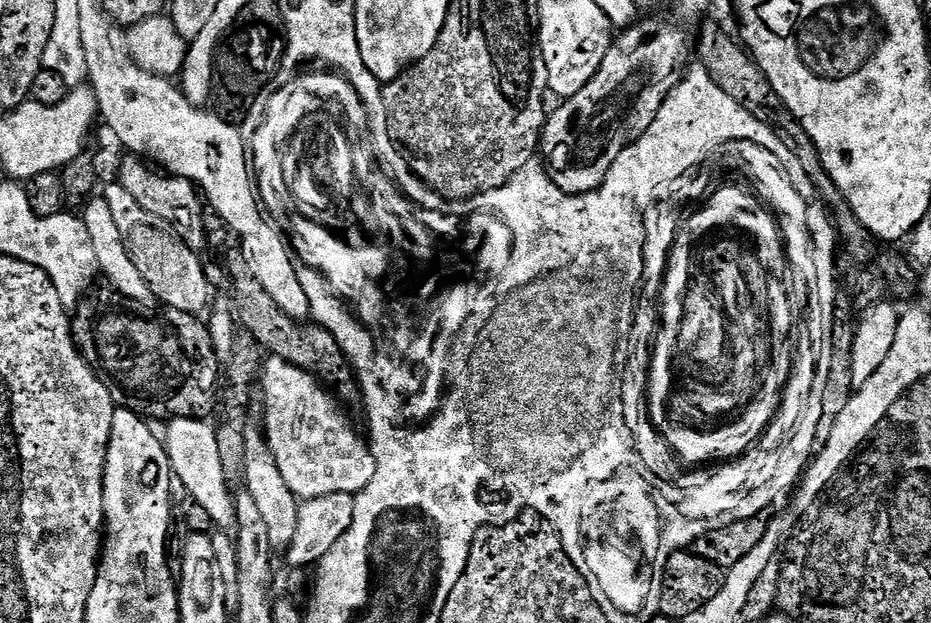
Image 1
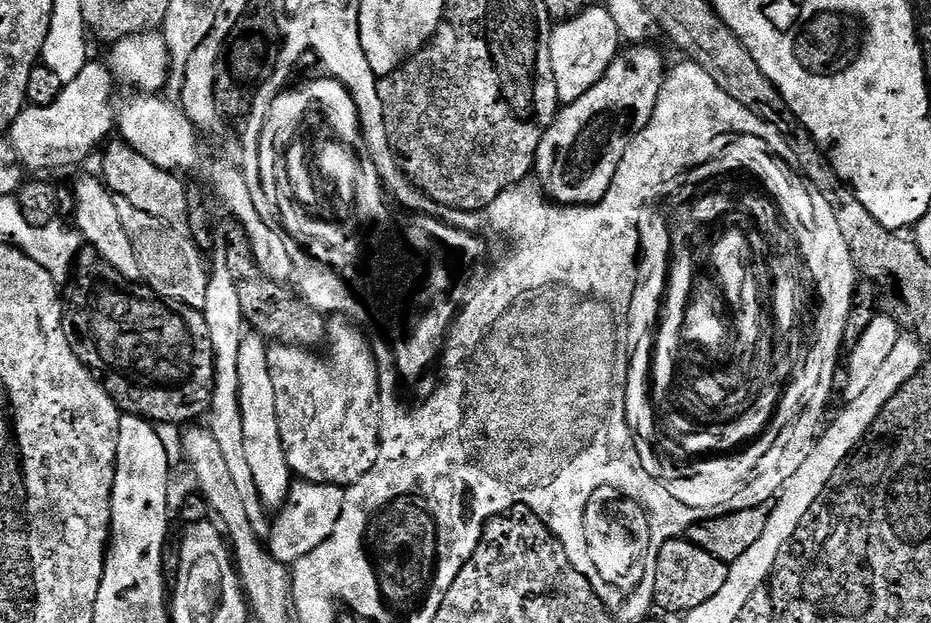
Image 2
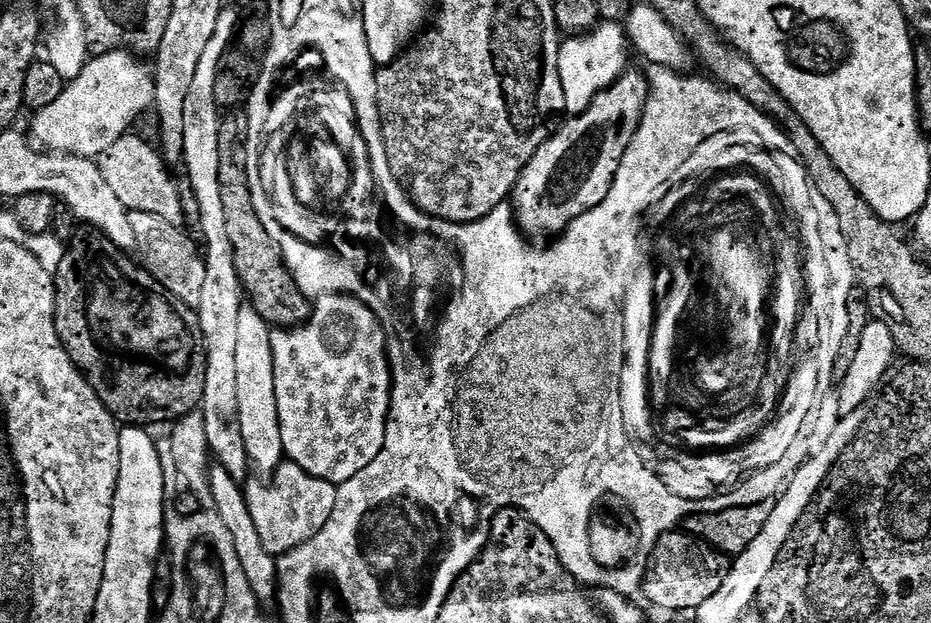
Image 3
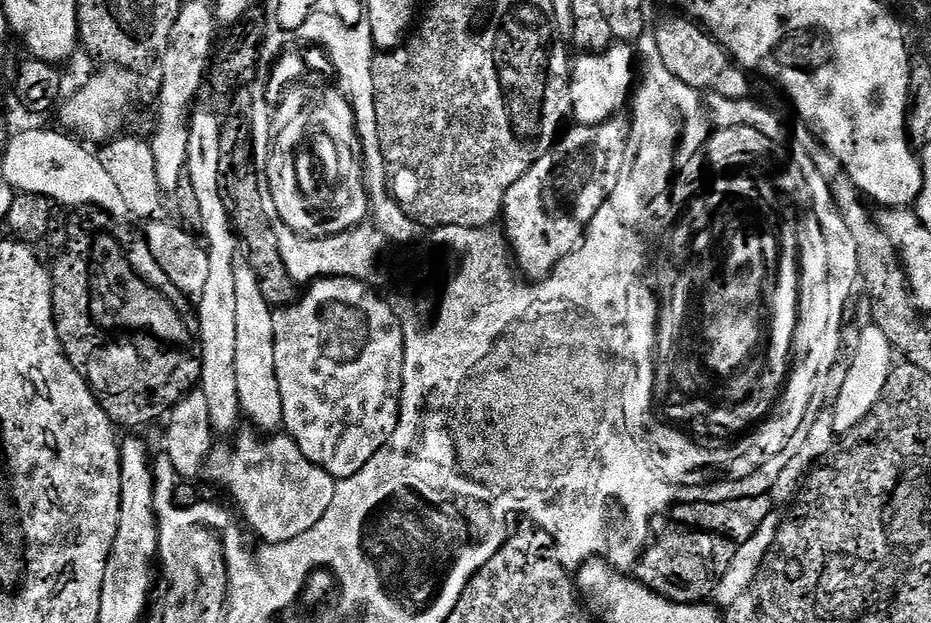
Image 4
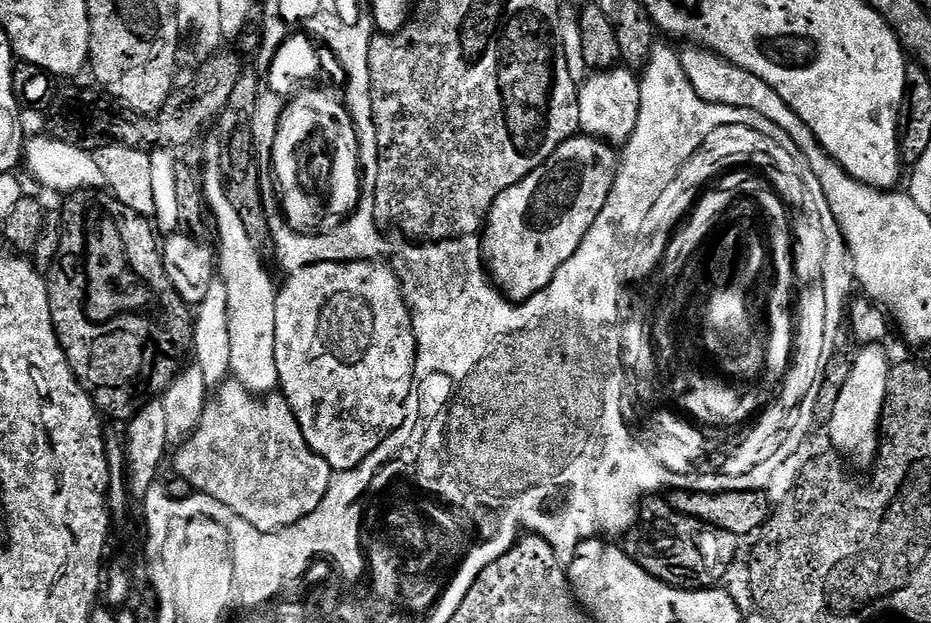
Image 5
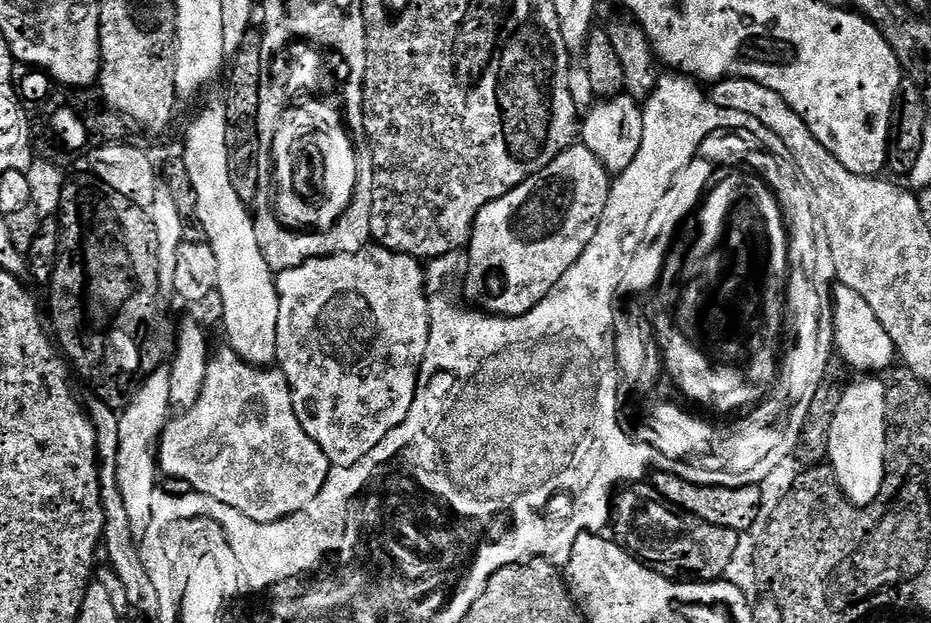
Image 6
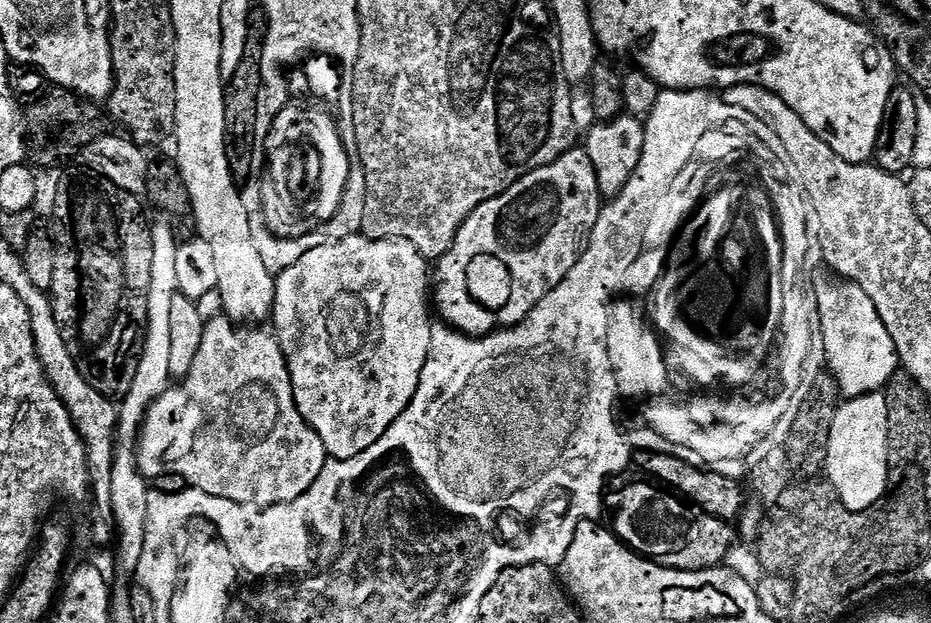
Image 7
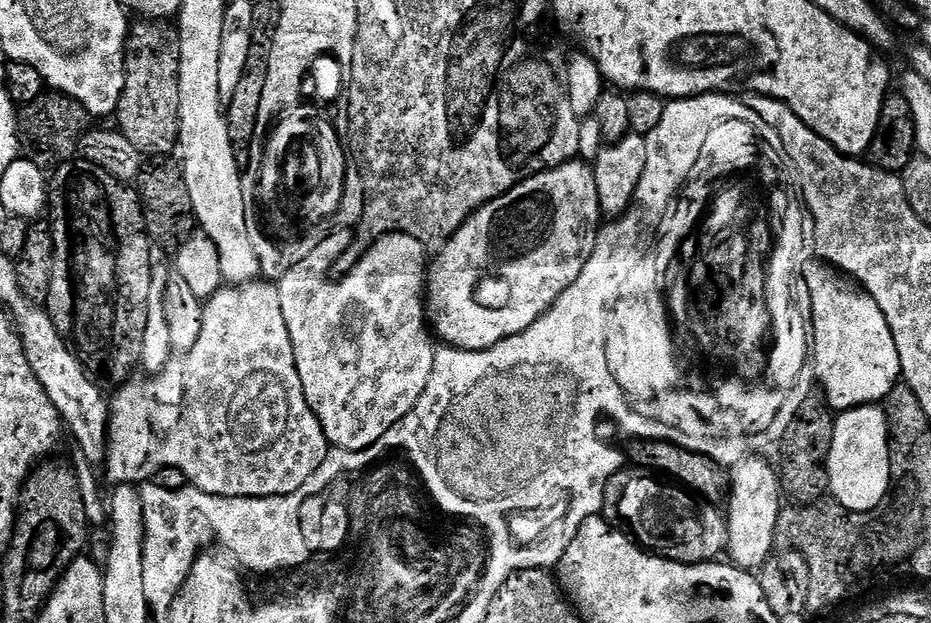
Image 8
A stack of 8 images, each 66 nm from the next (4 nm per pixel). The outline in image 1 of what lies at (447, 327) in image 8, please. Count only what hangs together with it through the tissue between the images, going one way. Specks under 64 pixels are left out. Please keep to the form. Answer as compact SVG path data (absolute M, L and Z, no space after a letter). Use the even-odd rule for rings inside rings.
M637 19L631 26L623 29L613 39L606 58L602 60L602 66L578 94L563 101L561 108L551 109L550 115L545 119L544 131L542 133L543 151L548 151L546 167L552 174L552 180L566 194L577 196L593 192L600 188L610 174L610 166L646 130L650 130L650 122L658 118L658 110L662 110L662 102L678 86L678 82L684 77L684 73L690 67L690 36L683 32L676 24L668 20L643 20Z

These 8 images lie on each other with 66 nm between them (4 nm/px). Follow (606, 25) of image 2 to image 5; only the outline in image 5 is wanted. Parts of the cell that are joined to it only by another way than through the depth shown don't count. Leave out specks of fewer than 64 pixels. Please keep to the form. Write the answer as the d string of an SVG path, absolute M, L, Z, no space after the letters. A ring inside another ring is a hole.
M617 66L607 70L597 71L589 75L578 88L578 118L580 132L602 140L605 144L623 146L634 134L634 126L638 124L640 109L640 81L633 69L627 66Z

